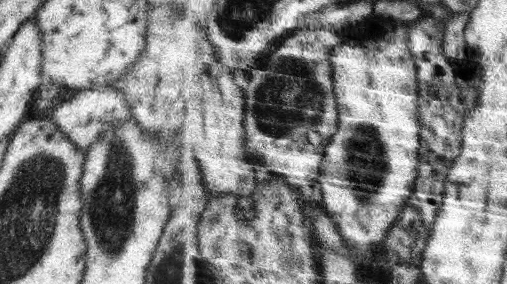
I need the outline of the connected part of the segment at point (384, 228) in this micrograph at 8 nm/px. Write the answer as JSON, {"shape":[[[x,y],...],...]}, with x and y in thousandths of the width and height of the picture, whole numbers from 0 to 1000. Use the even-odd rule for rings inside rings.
{"shape":[[[738,63],[718,81],[714,113],[690,113],[690,141],[667,158],[659,183],[657,232],[663,275],[663,338],[667,380],[671,380],[671,451],[667,472],[655,489],[655,507],[643,521],[641,581],[631,641],[637,655],[641,704],[635,718],[663,789],[669,824],[675,831],[698,905],[710,905],[724,923],[742,901],[746,866],[753,866],[777,803],[777,789],[789,775],[793,746],[807,736],[805,708],[821,669],[821,634],[828,623],[828,521],[832,521],[832,433],[828,433],[828,264],[824,264],[824,218],[817,208],[813,165],[809,165],[811,85],[783,81]]]}

